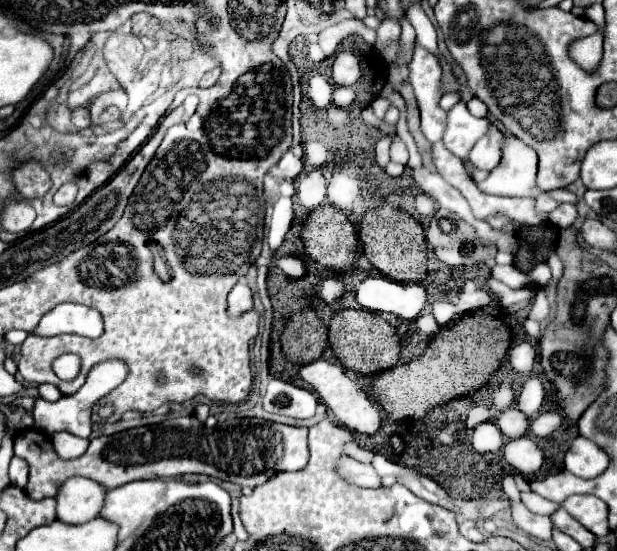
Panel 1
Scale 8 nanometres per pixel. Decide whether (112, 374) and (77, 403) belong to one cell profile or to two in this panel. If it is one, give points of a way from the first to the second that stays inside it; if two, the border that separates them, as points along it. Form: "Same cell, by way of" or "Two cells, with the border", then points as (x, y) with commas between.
Same cell, by way of (94, 391)

